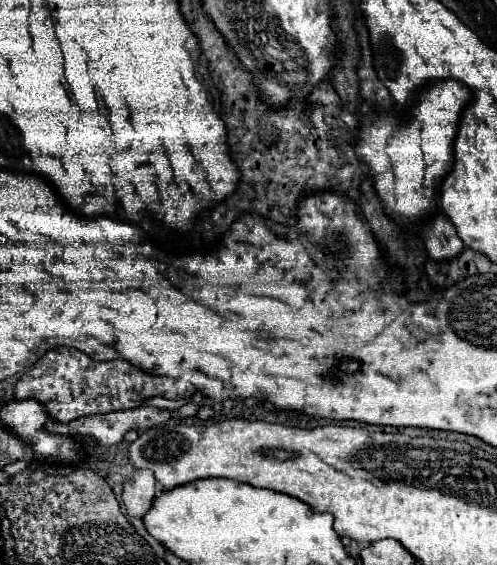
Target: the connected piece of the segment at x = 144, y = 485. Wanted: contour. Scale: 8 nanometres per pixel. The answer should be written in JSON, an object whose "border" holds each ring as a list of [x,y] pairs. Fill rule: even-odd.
{"border":[[[135,471],[123,485],[123,503],[129,517],[143,519],[157,495],[157,481],[151,471]]]}

